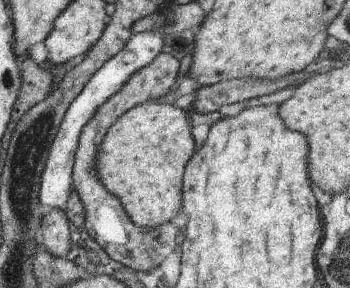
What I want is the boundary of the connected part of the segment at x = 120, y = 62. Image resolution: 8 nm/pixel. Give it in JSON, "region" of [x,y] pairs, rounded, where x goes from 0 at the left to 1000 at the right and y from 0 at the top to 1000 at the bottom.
{"region":[[[417,108],[377,118],[369,146],[360,146],[357,160],[351,160],[351,174],[340,188],[329,188],[323,201],[311,205],[311,215],[300,215],[300,229],[289,229],[277,243],[237,309],[237,319],[209,351],[174,427],[174,444],[169,444],[163,479],[151,493],[120,597],[111,688],[126,743],[143,729],[174,729],[180,743],[189,743],[191,701],[197,701],[206,663],[209,580],[234,444],[243,444],[243,431],[277,396],[283,368],[294,368],[323,326],[334,326],[386,250],[431,222],[460,188],[466,153],[469,160],[489,160],[480,135],[471,132],[474,122],[466,118],[466,108]]]}

